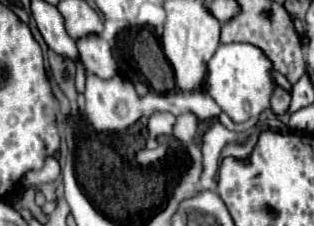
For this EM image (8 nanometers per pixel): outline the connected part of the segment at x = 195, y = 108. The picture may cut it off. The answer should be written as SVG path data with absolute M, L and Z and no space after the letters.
M87 72L87 86L85 86L85 114L89 124L97 132L121 132L129 128L133 122L137 122L141 116L149 116L155 110L165 110L175 116L185 114L185 112L195 112L201 120L217 118L221 114L219 106L215 106L215 100L207 92L195 92L195 94L157 94L149 92L145 98L139 98L137 92L133 90L133 84L121 76L115 76L111 80L101 80L95 78L95 74Z

